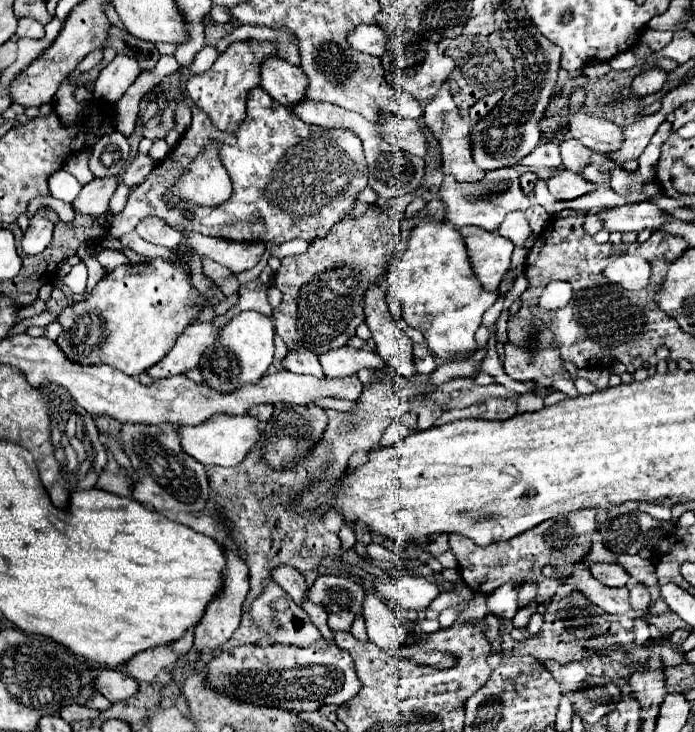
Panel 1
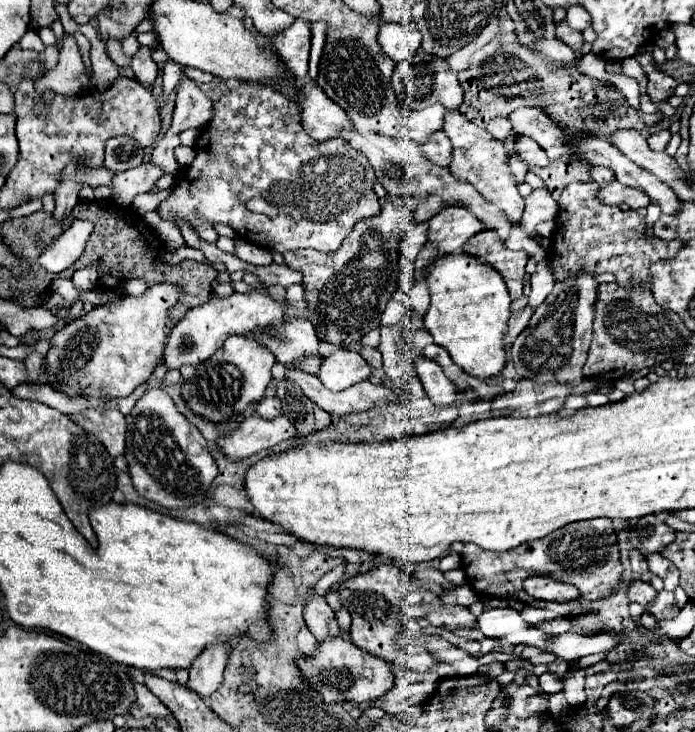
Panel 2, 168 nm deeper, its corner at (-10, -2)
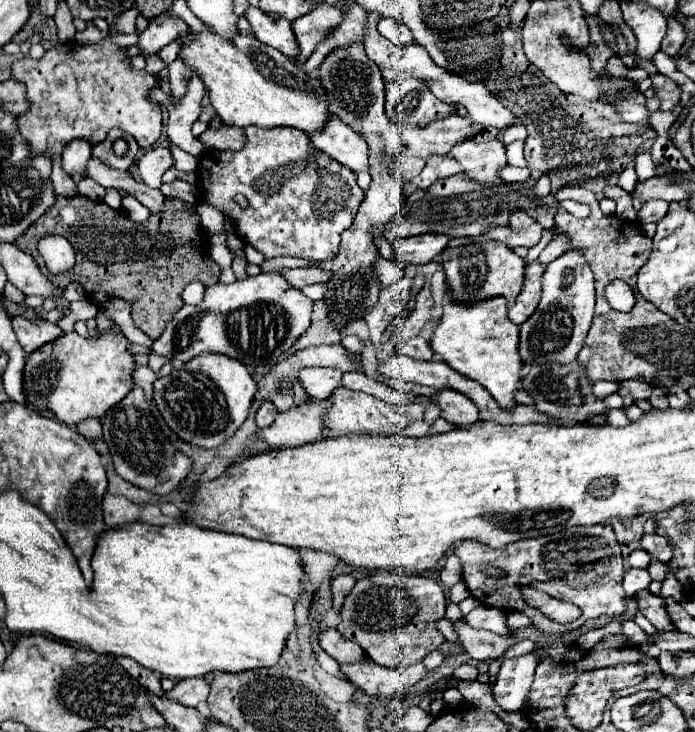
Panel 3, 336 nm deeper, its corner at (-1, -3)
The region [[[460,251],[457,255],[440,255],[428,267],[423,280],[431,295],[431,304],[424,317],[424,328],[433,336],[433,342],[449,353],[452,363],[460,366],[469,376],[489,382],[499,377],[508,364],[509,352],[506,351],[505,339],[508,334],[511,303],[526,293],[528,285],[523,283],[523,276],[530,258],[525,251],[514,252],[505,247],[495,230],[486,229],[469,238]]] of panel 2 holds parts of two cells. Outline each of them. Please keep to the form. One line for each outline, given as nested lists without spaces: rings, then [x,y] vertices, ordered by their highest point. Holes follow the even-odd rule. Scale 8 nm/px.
[[[482,229],[465,242],[460,251],[499,273],[509,289],[512,301],[526,293],[528,285],[523,283],[523,276],[530,258],[525,251],[514,252],[505,247],[495,230]]]
[[[461,252],[457,255],[440,255],[428,267],[426,278],[423,280],[427,283],[431,295],[431,304],[424,317],[424,328],[433,336],[433,342],[443,347],[449,353],[452,363],[460,366],[469,376],[485,382],[499,377],[509,360],[505,339],[512,303],[503,277],[474,257]]]

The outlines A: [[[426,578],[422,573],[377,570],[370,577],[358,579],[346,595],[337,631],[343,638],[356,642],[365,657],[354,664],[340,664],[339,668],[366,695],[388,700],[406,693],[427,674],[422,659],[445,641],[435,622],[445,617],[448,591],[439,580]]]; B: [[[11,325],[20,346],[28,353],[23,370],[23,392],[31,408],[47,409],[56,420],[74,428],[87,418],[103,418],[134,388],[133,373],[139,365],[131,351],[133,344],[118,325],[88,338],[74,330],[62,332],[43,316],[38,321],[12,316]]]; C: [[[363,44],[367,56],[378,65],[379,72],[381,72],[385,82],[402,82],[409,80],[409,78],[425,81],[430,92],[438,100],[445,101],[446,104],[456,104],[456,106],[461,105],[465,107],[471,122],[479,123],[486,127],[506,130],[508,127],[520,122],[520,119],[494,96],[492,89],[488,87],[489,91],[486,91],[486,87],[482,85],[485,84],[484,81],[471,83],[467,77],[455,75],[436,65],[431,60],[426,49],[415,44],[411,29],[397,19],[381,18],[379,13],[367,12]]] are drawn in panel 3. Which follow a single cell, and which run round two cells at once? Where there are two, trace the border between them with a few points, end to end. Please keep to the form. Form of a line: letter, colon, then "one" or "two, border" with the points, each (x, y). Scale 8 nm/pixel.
A: two, border (365, 656), (367, 655), (379, 664), (393, 667), (405, 667), (421, 662)
B: two, border (62, 334), (45, 342), (28, 354)
C: two, border (380, 17), (376, 28), (387, 40), (397, 45), (414, 43)

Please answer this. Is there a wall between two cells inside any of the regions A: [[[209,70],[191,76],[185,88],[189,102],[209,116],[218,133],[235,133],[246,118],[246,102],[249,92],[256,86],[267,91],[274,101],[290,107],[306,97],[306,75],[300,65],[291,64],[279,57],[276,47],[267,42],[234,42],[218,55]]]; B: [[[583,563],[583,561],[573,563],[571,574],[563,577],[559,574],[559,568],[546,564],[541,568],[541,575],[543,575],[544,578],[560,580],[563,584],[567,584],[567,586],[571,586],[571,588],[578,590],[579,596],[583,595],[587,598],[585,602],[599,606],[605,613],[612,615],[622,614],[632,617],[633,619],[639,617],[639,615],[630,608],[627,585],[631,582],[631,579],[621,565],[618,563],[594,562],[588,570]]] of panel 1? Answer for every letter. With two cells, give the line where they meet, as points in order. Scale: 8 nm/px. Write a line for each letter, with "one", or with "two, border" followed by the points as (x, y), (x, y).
A: two, border (276, 55), (267, 56), (261, 60), (259, 66), (260, 85)
B: two, border (589, 570), (595, 578), (606, 585), (626, 586)

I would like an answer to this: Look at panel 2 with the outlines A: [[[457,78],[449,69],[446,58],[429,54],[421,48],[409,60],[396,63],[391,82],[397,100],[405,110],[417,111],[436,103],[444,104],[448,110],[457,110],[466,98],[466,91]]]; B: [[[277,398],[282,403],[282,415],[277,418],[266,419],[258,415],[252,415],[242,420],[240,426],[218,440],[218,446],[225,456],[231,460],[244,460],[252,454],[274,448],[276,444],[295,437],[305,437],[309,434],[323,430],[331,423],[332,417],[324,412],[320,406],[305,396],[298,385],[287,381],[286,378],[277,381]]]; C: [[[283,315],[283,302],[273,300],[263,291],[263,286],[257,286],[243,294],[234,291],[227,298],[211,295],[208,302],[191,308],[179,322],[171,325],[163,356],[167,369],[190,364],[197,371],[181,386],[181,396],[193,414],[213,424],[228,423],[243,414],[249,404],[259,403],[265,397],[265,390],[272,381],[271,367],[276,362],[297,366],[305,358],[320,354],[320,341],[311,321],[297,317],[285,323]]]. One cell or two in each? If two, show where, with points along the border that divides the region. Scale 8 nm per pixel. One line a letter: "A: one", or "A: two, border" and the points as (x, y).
A: one
B: two, border (282, 415), (288, 416), (295, 423), (298, 436)
C: two, border (276, 361), (267, 349), (254, 339), (234, 334), (220, 348), (194, 367)

